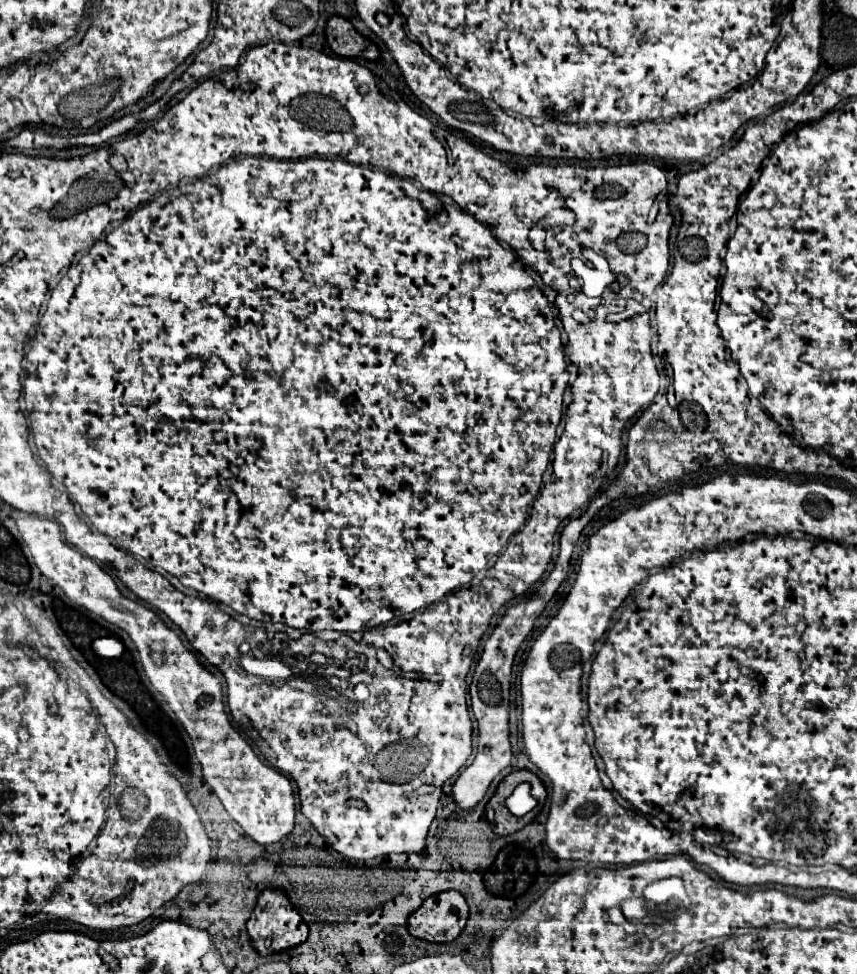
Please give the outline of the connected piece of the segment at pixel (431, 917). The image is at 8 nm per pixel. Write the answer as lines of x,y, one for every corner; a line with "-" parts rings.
451,890
427,898
407,920
411,936
427,942
451,942
467,924
469,906
465,898

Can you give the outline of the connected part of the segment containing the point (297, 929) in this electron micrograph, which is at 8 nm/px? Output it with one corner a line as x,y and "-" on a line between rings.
265,890
265,892
261,892
261,896
257,900
257,906
251,912
251,918
247,922
247,932
249,932
253,948
261,956
267,956
267,954
285,952
285,950
291,950
291,948
303,944
307,940
309,928
301,920
299,912
291,906
285,892
281,892
281,890

